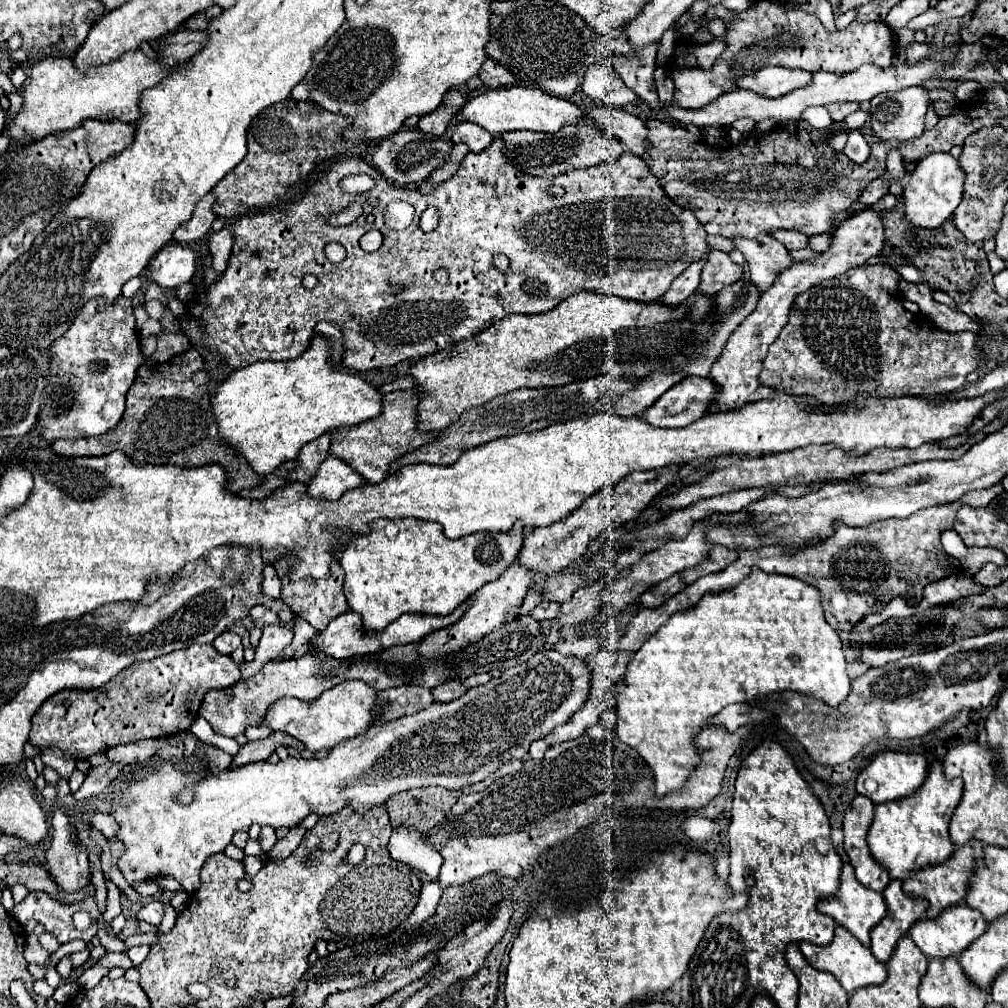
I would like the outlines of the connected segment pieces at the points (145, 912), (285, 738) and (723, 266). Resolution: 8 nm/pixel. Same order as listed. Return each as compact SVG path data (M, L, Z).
M157 900L149 902L149 904L141 906L141 910L137 912L137 920L145 920L145 922L149 922L153 926L159 926L161 920L163 920L165 908L167 908L167 904L163 904L163 902L157 902Z
M273 732L265 740L255 740L255 742L247 742L245 746L241 746L239 754L233 758L233 766L243 766L249 762L267 760L269 754L273 754L273 750L277 746L295 746L299 752L305 748L297 738L293 738L285 732Z
M713 250L705 266L707 268L701 274L701 288L697 288L703 294L717 294L717 290L723 290L725 286L743 278L743 266L735 264L729 254L721 250Z

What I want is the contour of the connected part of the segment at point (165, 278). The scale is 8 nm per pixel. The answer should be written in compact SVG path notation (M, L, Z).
M177 242L167 244L149 262L149 280L163 288L175 289L185 282L191 282L199 268L199 256L195 250Z

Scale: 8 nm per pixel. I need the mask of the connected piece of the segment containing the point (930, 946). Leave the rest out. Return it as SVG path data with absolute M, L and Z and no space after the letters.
M961 902L959 906L951 906L949 910L943 910L941 916L935 920L915 922L909 930L909 936L927 958L949 958L949 956L959 958L961 952L967 950L985 930L987 930L987 922L977 914L977 910Z

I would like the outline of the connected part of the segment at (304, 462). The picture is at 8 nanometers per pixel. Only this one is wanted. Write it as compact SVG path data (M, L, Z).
M323 434L313 442L309 442L307 446L303 446L299 452L299 466L295 470L295 480L301 480L307 484L315 476L319 464L327 456L331 456L329 446L331 446L331 434Z

